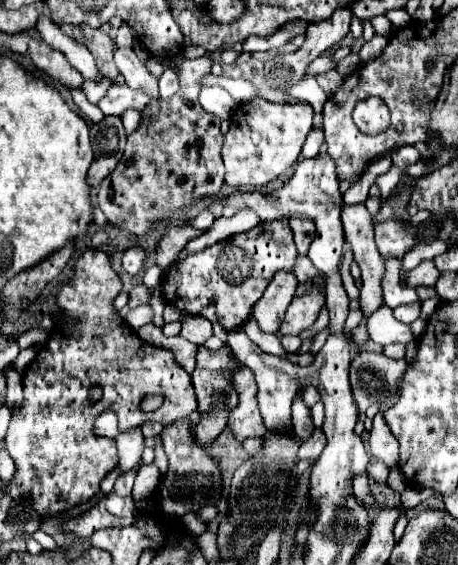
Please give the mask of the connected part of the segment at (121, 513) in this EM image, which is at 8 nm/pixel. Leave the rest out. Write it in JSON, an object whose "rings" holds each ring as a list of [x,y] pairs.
{"rings":[[[125,472],[115,480],[115,486],[111,494],[103,496],[99,502],[81,514],[79,518],[67,522],[61,526],[63,534],[77,534],[83,538],[89,538],[95,530],[111,528],[111,526],[131,526],[137,514],[135,502],[133,502],[132,488],[135,482],[135,474]]]}

